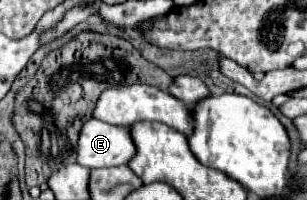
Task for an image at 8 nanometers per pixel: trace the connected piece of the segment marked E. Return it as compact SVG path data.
M88 120L82 126L78 140L78 164L86 168L122 166L136 154L134 140L128 128L106 124L102 120Z

